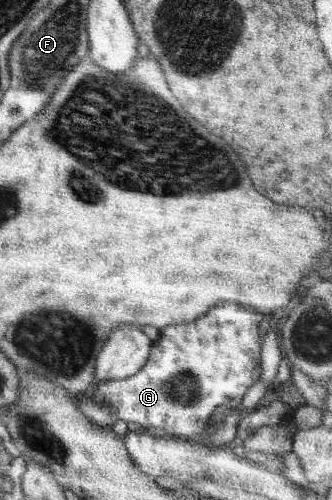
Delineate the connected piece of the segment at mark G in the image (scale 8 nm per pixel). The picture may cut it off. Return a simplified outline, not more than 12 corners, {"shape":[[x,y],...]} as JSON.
{"shape":[[225,301],[99,381],[116,418],[205,430],[261,381],[266,314]]}

